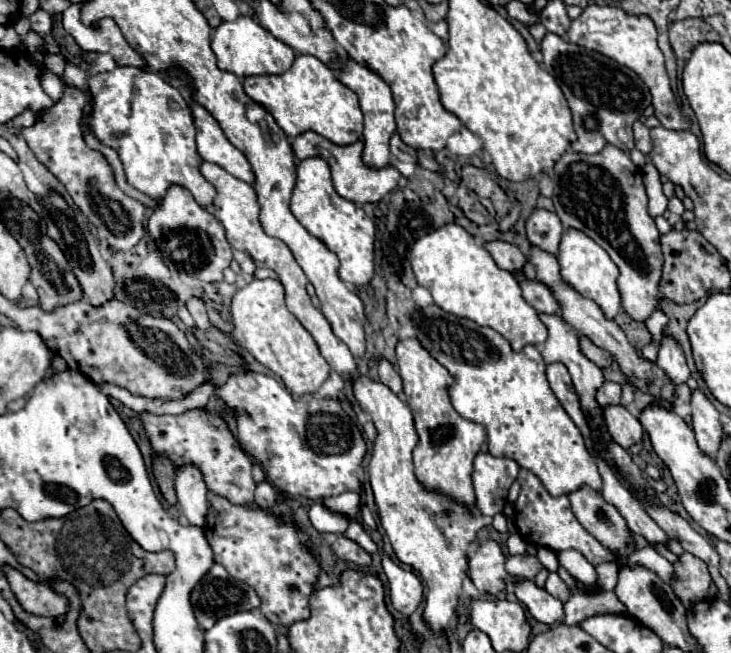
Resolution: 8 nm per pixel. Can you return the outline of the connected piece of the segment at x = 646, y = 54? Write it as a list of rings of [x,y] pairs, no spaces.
[[[590,2],[590,6],[576,20],[572,20],[572,26],[568,30],[568,40],[582,48],[596,50],[596,52],[616,60],[620,66],[634,70],[642,78],[642,82],[650,88],[652,104],[656,110],[654,114],[660,120],[660,124],[670,130],[688,128],[688,122],[682,118],[680,106],[674,100],[670,80],[668,80],[668,74],[664,68],[664,56],[658,50],[658,42],[656,42],[656,26],[654,26],[654,22],[650,22],[650,18],[632,16],[614,6],[596,6]]]

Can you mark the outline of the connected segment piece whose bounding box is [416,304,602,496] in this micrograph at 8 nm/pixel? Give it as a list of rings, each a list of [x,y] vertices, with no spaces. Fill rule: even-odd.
[[[434,304],[426,306],[426,314],[418,318],[416,328],[420,344],[456,378],[454,390],[452,386],[448,390],[454,410],[486,428],[492,456],[512,458],[520,468],[534,472],[552,496],[570,494],[582,484],[600,492],[598,468],[584,446],[580,430],[550,390],[544,360],[534,346],[514,352],[496,330],[448,314]]]

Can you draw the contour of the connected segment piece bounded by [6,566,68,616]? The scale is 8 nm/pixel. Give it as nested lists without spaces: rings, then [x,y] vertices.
[[[6,566],[6,576],[24,610],[38,616],[60,616],[68,610],[66,598],[52,592],[48,584],[38,584],[22,576],[18,570]]]

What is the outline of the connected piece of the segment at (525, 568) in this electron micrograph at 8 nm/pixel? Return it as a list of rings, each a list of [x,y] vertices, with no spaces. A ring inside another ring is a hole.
[[[508,554],[506,556],[506,570],[508,574],[512,576],[518,576],[518,578],[534,578],[544,566],[538,562],[536,556],[530,556],[530,554],[520,554],[520,556],[512,556]]]

